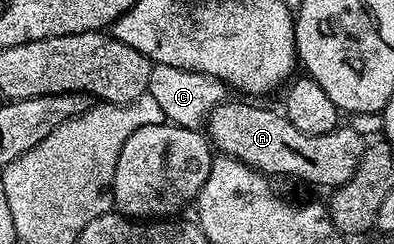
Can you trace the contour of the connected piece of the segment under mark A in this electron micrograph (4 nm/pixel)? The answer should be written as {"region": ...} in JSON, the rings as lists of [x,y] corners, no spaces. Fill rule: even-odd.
{"region":[[[249,99],[237,100],[241,101],[221,101],[208,113],[207,137],[218,154],[239,159],[263,174],[298,177],[309,185],[336,187],[355,175],[367,144],[366,138],[361,138],[355,130],[338,127],[323,135],[307,135],[307,131],[299,131],[295,123],[288,121],[284,112],[264,109],[257,105],[261,103]]]}

